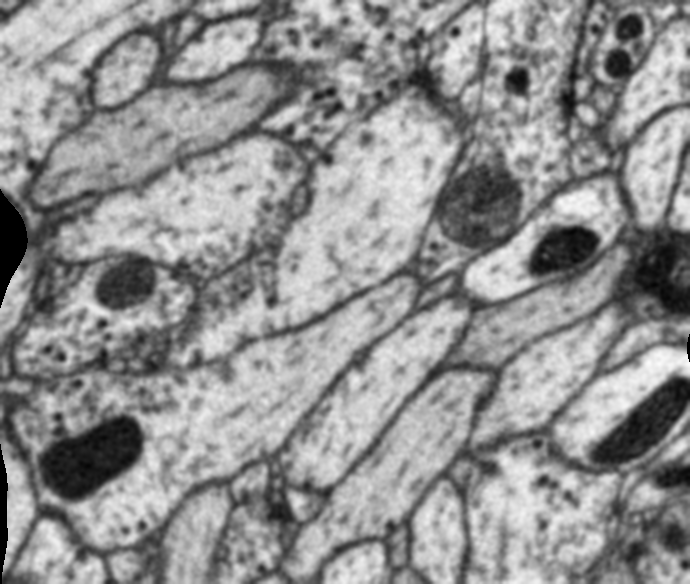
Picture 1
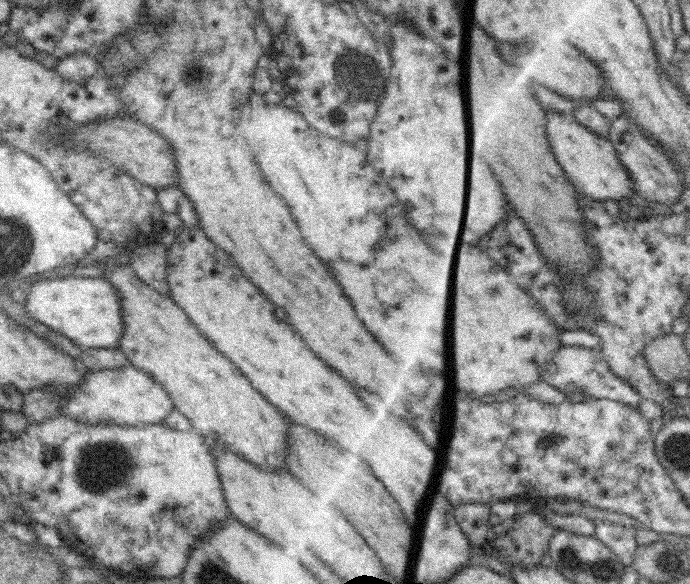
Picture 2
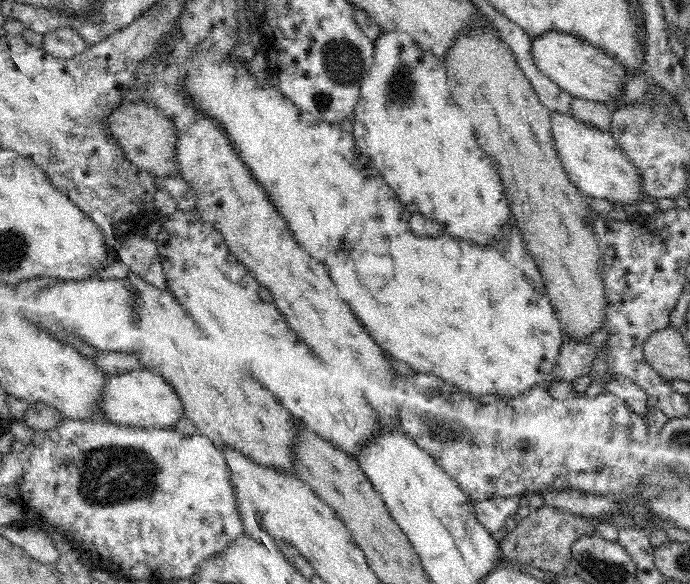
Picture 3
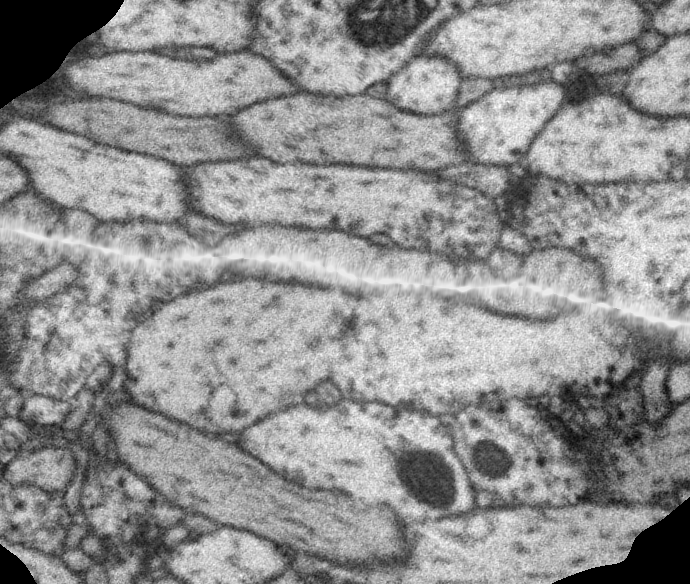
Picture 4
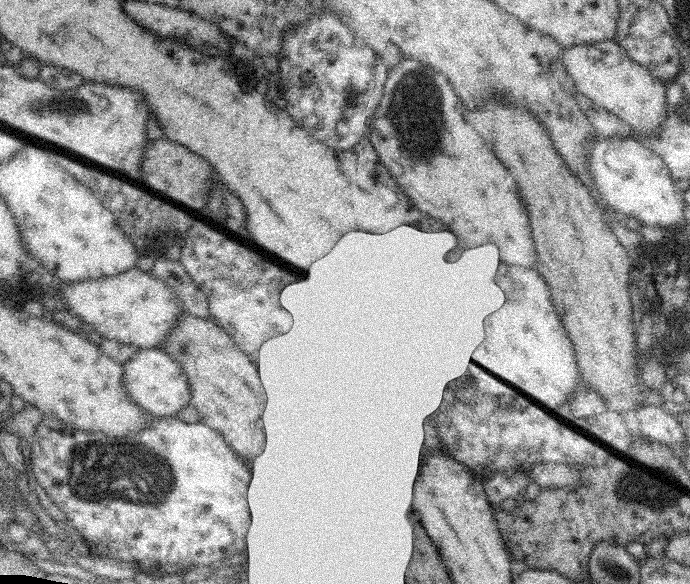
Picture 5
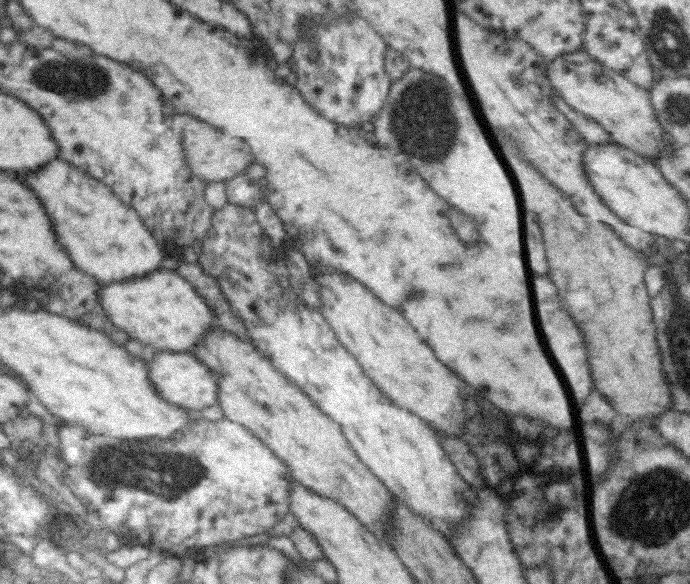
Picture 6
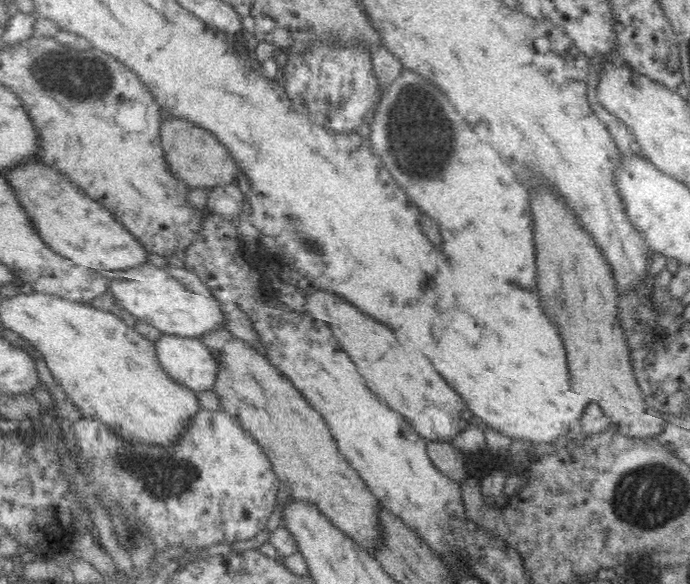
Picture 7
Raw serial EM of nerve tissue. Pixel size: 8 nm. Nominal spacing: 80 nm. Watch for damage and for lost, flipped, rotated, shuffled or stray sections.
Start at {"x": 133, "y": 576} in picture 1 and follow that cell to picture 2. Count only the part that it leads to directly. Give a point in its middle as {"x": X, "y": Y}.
{"x": 79, "y": 67}

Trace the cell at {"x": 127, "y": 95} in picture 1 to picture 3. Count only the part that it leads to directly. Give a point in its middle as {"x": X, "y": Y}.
{"x": 587, "y": 73}

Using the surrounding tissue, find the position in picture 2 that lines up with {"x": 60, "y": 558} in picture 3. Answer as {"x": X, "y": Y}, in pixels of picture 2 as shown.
{"x": 53, "y": 552}

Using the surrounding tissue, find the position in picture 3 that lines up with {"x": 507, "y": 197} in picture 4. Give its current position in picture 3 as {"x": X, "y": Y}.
{"x": 147, "y": 237}

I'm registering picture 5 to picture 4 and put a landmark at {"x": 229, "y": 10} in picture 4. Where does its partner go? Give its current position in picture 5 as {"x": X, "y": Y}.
{"x": 236, "y": 579}

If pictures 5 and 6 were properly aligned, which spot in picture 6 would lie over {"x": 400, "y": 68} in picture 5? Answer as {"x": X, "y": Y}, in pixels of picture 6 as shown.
{"x": 403, "y": 72}

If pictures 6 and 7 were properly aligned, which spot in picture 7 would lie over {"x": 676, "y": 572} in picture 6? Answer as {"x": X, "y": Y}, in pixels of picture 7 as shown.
{"x": 670, "y": 558}

